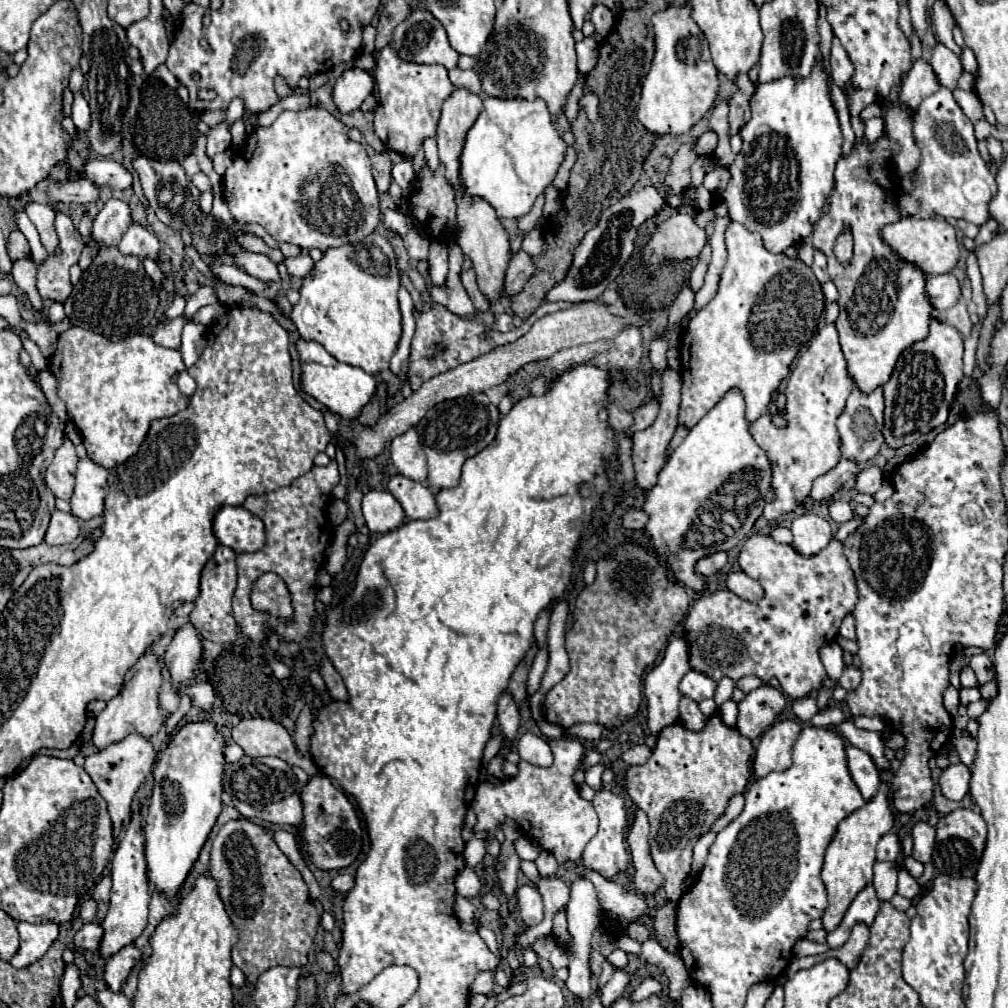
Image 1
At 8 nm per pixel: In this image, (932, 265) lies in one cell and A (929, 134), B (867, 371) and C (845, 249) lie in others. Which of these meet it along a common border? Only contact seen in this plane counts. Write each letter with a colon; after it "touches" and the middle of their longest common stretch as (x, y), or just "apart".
A: touches (931, 218)
B: touches (893, 251)
C: apart

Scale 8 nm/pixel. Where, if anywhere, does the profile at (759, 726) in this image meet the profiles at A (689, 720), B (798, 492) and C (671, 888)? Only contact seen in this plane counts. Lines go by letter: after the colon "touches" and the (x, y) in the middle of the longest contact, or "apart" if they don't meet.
A: apart
B: apart
C: touches (744, 736)

